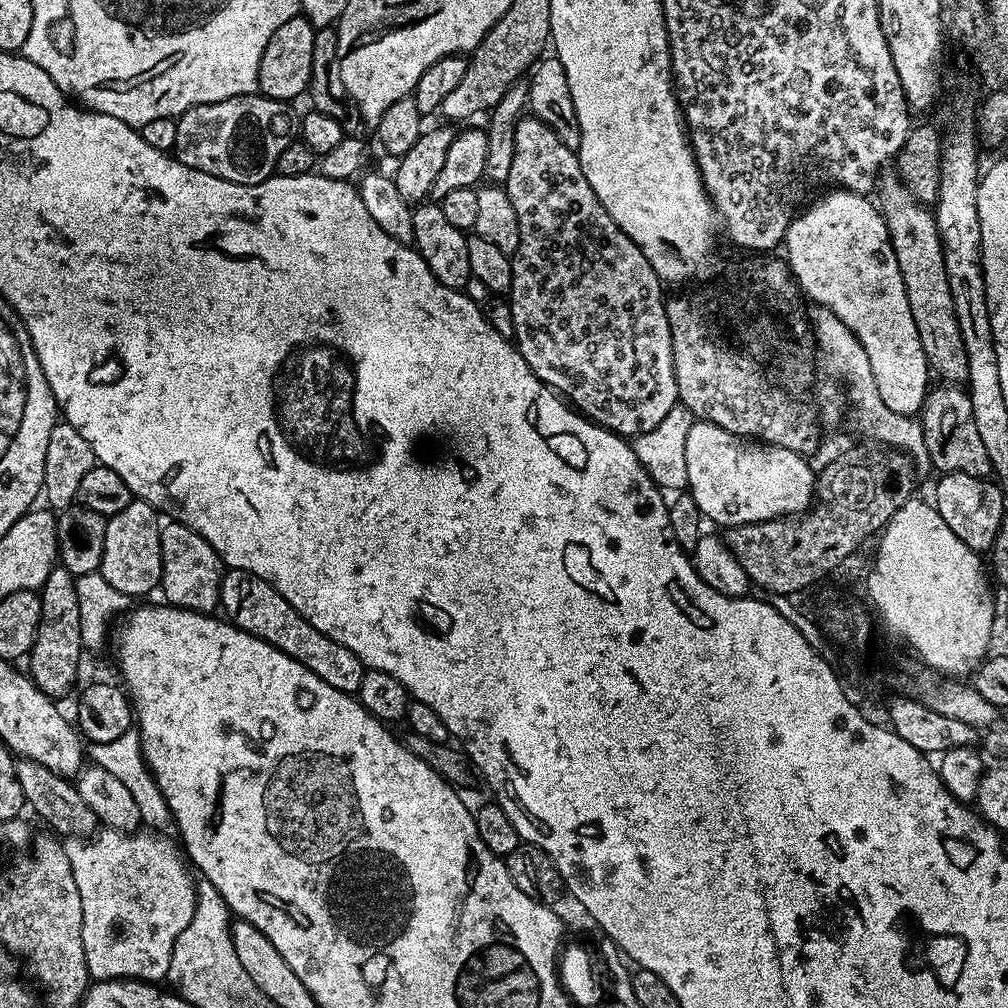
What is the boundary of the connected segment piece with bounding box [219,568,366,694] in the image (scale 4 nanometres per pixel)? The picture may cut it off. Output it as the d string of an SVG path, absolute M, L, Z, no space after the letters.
M228 568L220 583L219 607L222 612L224 608L223 615L235 628L270 642L270 646L282 650L282 654L290 654L290 658L302 662L302 666L318 674L322 682L330 682L334 690L359 693L366 671L363 662L353 652L346 650L346 646L314 630L314 626L310 626L310 622L306 622L306 618L302 618L302 614L298 614L298 610L294 610L294 606L290 606L290 602L286 602L286 598L282 598L274 586L270 586L270 582L258 578L258 574Z

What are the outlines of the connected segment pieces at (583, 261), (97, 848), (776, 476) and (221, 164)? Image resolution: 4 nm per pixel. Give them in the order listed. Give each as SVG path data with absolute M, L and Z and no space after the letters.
M531 114L521 116L516 127L514 162L510 166L510 178L506 191L510 203L514 206L514 214L518 214L518 230L520 231L520 245L512 256L510 303L514 318L514 343L520 349L522 358L526 358L530 370L534 370L534 374L543 384L571 401L593 424L609 428L612 432L625 438L635 438L654 430L670 414L670 410L677 407L678 404L674 350L672 349L666 295L664 296L666 288L660 275L654 270L654 266L650 266L646 254L642 254L640 247L624 233L618 226L618 222L614 222L614 218L610 218L606 206L602 206L602 202L598 202L598 194L594 194L594 190L590 190L590 182L586 182L586 174L582 174L579 155L573 148L566 146L562 142L562 138L558 138L558 134L554 134L554 130L550 126L546 126L546 122L542 122Z
M104 828L87 838L65 839L62 845L78 886L78 898L82 898L82 950L86 954L89 977L96 982L163 981L170 970L174 942L190 926L196 909L196 880L177 841L151 830L115 832Z
M696 420L690 426L690 434L686 434L687 491L694 498L705 521L712 523L713 520L719 526L779 520L782 516L799 516L807 512L814 503L818 487L817 473L814 468L812 472L808 463L794 450L786 450L786 446L774 446L763 440L730 434L730 430L722 430L722 426L714 426L714 422L709 420Z
M253 94L188 108L180 113L176 120L174 155L186 166L194 170L202 170L206 174L214 174L226 182L260 184L273 176L276 171L278 154L282 154L282 150L286 150L286 146L292 144L294 133L298 128L294 116L292 120L292 107L291 103L283 100L272 100L268 96Z

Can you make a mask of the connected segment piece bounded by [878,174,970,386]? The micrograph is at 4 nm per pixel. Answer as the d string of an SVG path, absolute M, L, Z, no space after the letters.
M881 175L878 180L878 207L888 227L888 236L894 246L894 254L898 258L898 266L902 270L902 282L906 286L906 298L910 302L910 314L914 314L914 326L918 326L918 338L922 338L922 350L926 354L926 362L933 373L941 377L941 381L957 386L963 385L970 374L970 366L966 363L966 346L962 342L962 330L958 330L958 314L954 310L954 298L950 298L950 282L946 282L946 262L942 258L942 242L938 234L936 217L925 205L912 194L911 188L900 181L899 175Z

